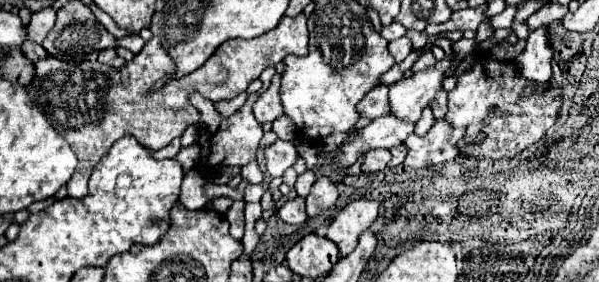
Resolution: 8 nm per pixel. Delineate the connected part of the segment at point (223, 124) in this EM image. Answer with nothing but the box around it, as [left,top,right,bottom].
[190,67,276,183]

